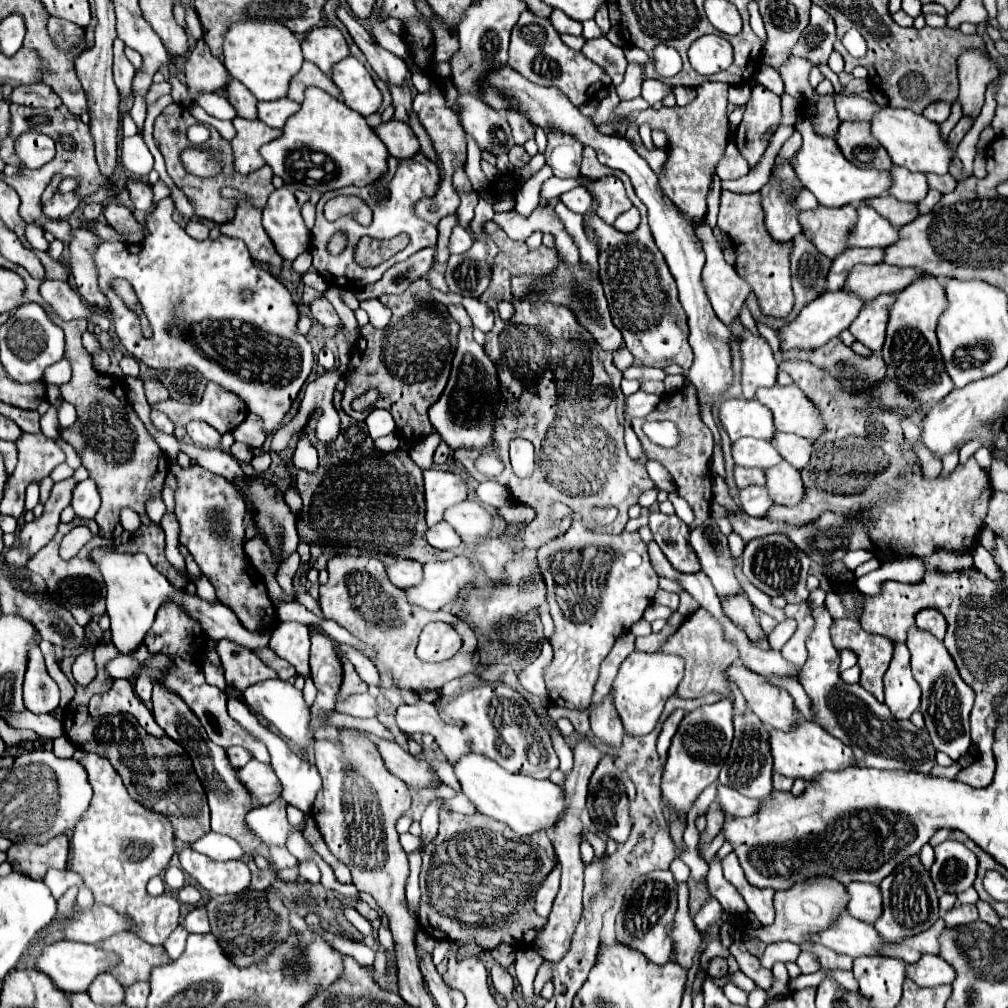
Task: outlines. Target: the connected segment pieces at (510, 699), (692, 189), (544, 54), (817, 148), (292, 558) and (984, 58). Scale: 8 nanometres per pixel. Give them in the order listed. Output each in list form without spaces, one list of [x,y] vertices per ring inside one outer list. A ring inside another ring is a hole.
[[[484,684],[468,688],[446,706],[441,705],[439,714],[448,728],[442,728],[438,734],[432,735],[450,764],[468,752],[476,752],[496,760],[508,772],[528,774],[534,778],[548,778],[550,772],[558,768],[558,756],[552,748],[548,732],[538,724],[530,704],[506,684]],[[453,720],[462,724],[456,726]]]
[[[704,82],[696,88],[696,92],[698,96],[686,108],[648,108],[626,118],[630,124],[639,127],[648,123],[652,130],[664,130],[668,134],[668,162],[664,172],[658,176],[659,185],[664,194],[678,206],[678,210],[686,212],[686,218],[692,224],[702,220],[702,216],[706,214],[706,194],[710,190],[714,170],[728,144],[728,84]]]
[[[530,10],[522,12],[518,24],[512,28],[508,56],[510,56],[508,64],[516,72],[520,72],[524,78],[528,78],[534,84],[556,86],[558,90],[566,92],[566,96],[570,98],[570,102],[574,106],[582,106],[584,102],[594,98],[594,94],[602,86],[606,86],[606,88],[610,86],[610,76],[598,64],[588,60],[582,52],[576,52],[576,50],[568,48],[560,40],[560,34],[554,30],[550,20],[534,16]]]
[[[799,115],[795,129],[800,132],[804,142],[800,152],[796,154],[794,160],[794,170],[798,174],[798,178],[804,182],[804,186],[814,192],[814,196],[818,198],[818,202],[822,206],[830,206],[830,208],[840,208],[846,204],[854,204],[854,202],[862,202],[862,200],[870,200],[876,196],[884,196],[892,184],[892,176],[890,170],[870,170],[870,168],[856,168],[854,164],[850,164],[844,156],[842,150],[838,148],[836,140],[830,136],[818,136],[814,132],[811,121],[802,115]]]
[[[297,552],[291,554],[283,563],[282,567],[278,570],[276,579],[284,590],[288,602],[295,600],[295,591],[292,584],[292,577],[296,573],[300,565],[300,557]]]
[[[962,52],[958,56],[958,80],[960,80],[960,102],[966,116],[978,116],[984,104],[984,90],[992,78],[1000,74],[988,52]]]

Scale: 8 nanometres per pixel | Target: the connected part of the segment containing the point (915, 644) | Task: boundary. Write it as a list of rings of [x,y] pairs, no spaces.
[[[918,626],[908,628],[908,640],[906,646],[912,654],[912,674],[916,682],[922,688],[922,704],[920,712],[926,720],[926,730],[932,738],[932,744],[936,750],[946,752],[952,760],[960,760],[970,752],[970,710],[974,704],[974,690],[964,684],[964,680],[958,674],[958,668],[954,660],[948,656],[948,650],[942,640],[932,636],[926,630],[920,630]]]

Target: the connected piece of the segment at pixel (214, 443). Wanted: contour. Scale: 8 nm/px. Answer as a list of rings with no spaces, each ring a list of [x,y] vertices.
[[[190,422],[186,426],[186,430],[188,430],[190,438],[196,440],[204,448],[218,448],[220,446],[222,436],[212,426],[208,426],[206,422]]]

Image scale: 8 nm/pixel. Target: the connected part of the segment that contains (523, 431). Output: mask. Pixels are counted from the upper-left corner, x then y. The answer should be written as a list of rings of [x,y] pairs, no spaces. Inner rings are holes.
[[[494,222],[486,224],[486,232],[490,232],[490,236],[494,238],[494,242],[500,248],[500,254],[498,254],[496,264],[492,268],[492,282],[490,282],[488,290],[480,296],[480,300],[484,304],[488,304],[490,310],[496,314],[496,324],[486,334],[484,350],[498,368],[500,398],[502,398],[498,408],[496,408],[496,420],[494,420],[494,440],[496,440],[500,458],[504,462],[504,472],[502,472],[502,476],[498,476],[498,482],[508,486],[508,490],[512,492],[512,498],[516,502],[526,504],[526,506],[536,510],[536,520],[526,524],[526,528],[522,530],[522,540],[528,548],[542,546],[542,538],[548,538],[548,532],[538,526],[540,524],[540,510],[548,508],[548,504],[552,504],[552,502],[562,502],[562,504],[570,506],[570,510],[582,514],[588,524],[590,524],[590,510],[592,508],[614,506],[620,512],[618,518],[610,526],[600,528],[600,532],[620,534],[628,522],[628,508],[638,504],[640,494],[644,490],[654,488],[654,482],[650,480],[646,468],[642,464],[636,464],[626,454],[624,426],[618,422],[616,402],[612,402],[614,400],[612,384],[610,384],[610,378],[608,378],[600,358],[598,358],[596,344],[594,344],[590,332],[586,332],[578,324],[578,320],[570,308],[564,308],[558,304],[548,304],[548,302],[546,304],[532,304],[526,300],[514,300],[512,292],[510,292],[510,278],[512,276],[550,274],[558,262],[558,256],[554,250],[550,250],[546,246],[528,248],[526,242],[516,242],[516,240],[508,238],[506,232],[502,232],[502,228],[498,228],[498,224],[494,224]],[[502,300],[508,300],[516,306],[516,316],[510,322],[500,320],[500,316],[498,316],[496,306]],[[514,438],[530,440],[536,446],[536,470],[534,470],[532,478],[516,478],[516,474],[512,472],[512,466],[508,460],[508,444]]]

